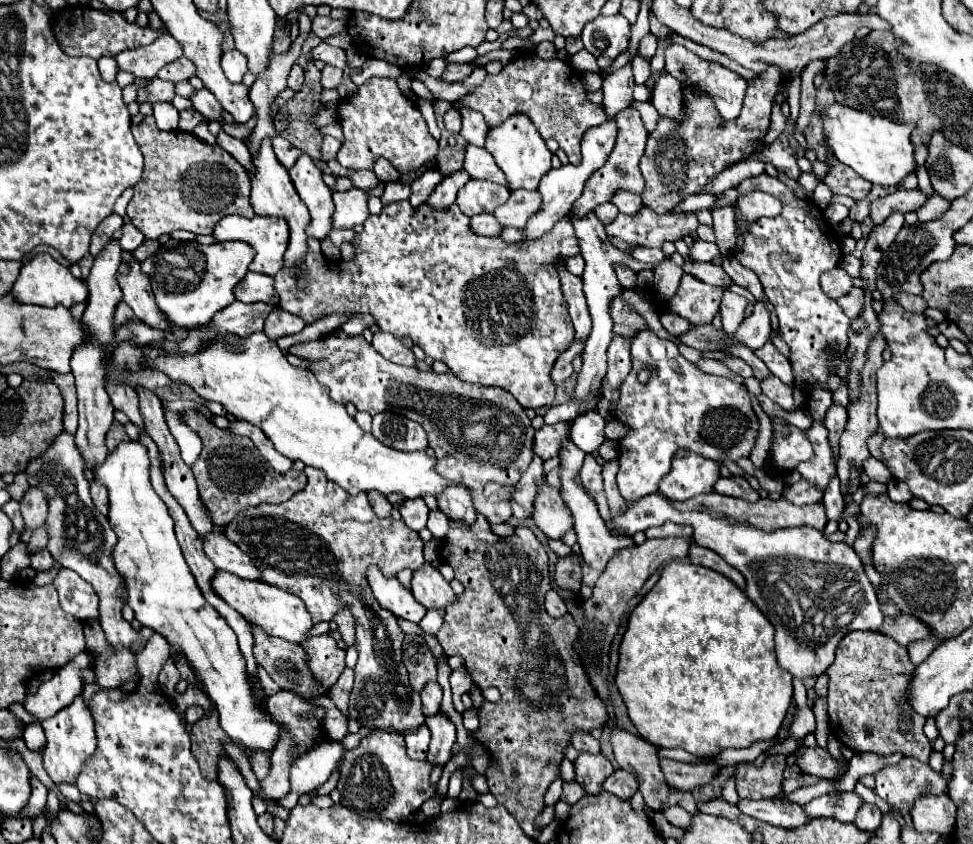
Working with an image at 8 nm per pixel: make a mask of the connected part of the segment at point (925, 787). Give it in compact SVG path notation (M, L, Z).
M902 758L894 766L884 766L874 772L874 778L874 792L898 814L910 814L916 798L926 794L940 796L948 792L948 780L916 758Z

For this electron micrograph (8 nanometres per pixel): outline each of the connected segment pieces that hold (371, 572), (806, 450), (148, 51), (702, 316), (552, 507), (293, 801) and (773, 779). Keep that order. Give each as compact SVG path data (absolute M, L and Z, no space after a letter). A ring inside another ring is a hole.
M372 566L372 568L368 568L366 578L374 592L374 598L378 600L378 604L382 608L386 608L394 616L410 620L410 622L420 622L424 618L426 608L414 600L412 592L406 586L402 586L396 576L388 578L380 572L380 568Z
M772 418L774 438L772 438L772 448L770 448L770 460L774 462L778 470L790 472L794 470L796 464L812 460L814 448L798 428L792 428L790 436L782 436L782 424L784 420Z
M164 32L160 38L156 38L152 44L144 48L134 48L134 50L124 50L116 56L118 68L132 72L136 78L146 78L152 80L164 64L170 64L172 60L178 60L182 56L180 44Z
M684 274L676 296L662 302L662 306L666 310L670 308L692 324L710 324L718 312L722 292L724 290L720 286L710 286L690 274Z
M538 484L536 526L552 540L560 540L568 530L574 528L572 512L562 502L560 492L546 484Z
M328 742L322 748L316 748L292 764L290 770L290 784L292 790L288 796L280 798L278 804L284 808L294 808L298 804L298 798L318 786L322 786L330 772L334 770L336 762L342 756L342 744L340 742Z
M776 754L768 756L762 768L756 768L752 762L740 762L736 766L736 790L740 798L774 798L788 802L786 792L782 790L786 770L786 756Z

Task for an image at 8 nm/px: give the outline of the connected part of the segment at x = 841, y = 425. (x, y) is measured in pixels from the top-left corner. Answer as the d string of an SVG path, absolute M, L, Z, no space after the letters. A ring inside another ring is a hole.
M832 404L826 412L826 418L824 418L824 424L830 432L830 444L838 456L838 440L846 428L846 422L848 422L848 414L846 414L846 408L840 406L840 404Z

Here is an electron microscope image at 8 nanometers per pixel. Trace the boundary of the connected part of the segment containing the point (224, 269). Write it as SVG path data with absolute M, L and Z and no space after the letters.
M168 240L158 248L156 254L142 262L142 272L148 274L156 304L166 318L180 328L190 328L208 324L218 310L236 300L234 288L246 276L252 260L254 250L246 242L220 242L204 246L196 240Z

